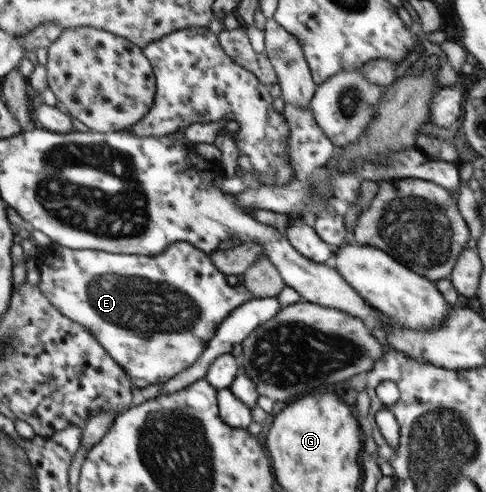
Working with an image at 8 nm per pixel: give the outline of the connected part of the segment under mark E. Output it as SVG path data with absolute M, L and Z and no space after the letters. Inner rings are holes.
M188 242L170 244L155 256L116 255L92 249L70 249L52 245L41 253L36 262L41 273L39 290L48 301L62 315L83 325L108 355L124 368L129 380L140 388L153 383L163 384L195 365L200 354L208 348L208 341L214 337L222 320L233 309L252 299L244 284L228 284L227 275L212 263L209 254Z

